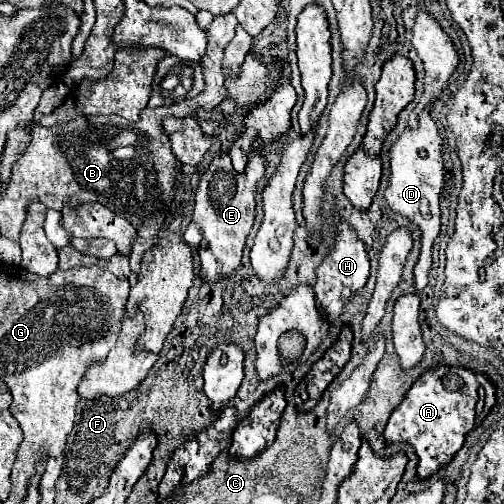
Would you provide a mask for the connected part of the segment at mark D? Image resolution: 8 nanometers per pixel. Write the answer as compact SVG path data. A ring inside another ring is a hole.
M424 109L418 115L418 129L406 127L404 133L390 149L390 185L386 189L386 201L390 203L392 211L408 217L416 223L422 231L422 249L420 259L414 267L414 287L422 291L428 283L428 271L432 265L432 241L440 231L440 193L444 181L444 165L442 165L442 137L438 133L436 123Z

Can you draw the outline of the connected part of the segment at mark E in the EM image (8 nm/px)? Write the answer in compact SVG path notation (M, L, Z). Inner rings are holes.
M260 139L252 143L252 155L248 155L248 165L244 173L236 173L230 163L228 151L222 151L218 157L212 159L208 171L200 177L200 185L196 189L196 205L192 221L186 227L184 241L190 247L198 247L202 271L206 273L208 281L230 275L240 265L244 241L252 227L252 205L256 205L254 187L256 181L264 175L264 161L258 153L258 143Z

